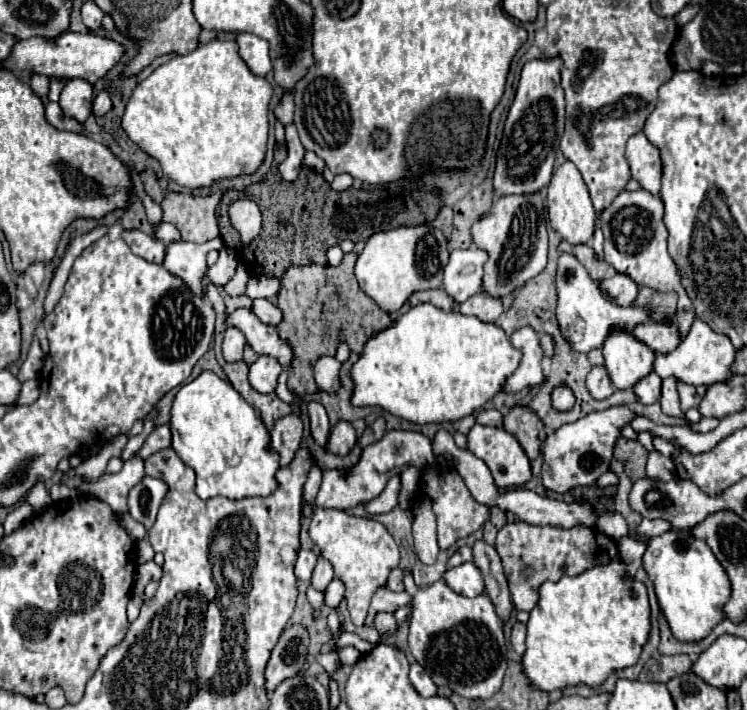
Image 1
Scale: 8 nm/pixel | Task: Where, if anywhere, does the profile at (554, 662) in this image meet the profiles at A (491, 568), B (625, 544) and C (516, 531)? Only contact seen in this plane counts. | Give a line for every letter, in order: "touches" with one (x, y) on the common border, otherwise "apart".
A: apart
B: touches (624, 563)
C: touches (559, 579)

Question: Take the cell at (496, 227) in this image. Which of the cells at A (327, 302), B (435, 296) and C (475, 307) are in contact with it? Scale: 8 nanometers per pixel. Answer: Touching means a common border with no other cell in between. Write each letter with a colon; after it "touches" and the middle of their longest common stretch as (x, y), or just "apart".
A: apart
B: apart
C: touches (490, 295)

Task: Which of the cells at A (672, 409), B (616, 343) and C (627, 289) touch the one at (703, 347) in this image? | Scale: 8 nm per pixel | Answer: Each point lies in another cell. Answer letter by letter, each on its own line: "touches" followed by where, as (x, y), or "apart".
A: touches (671, 376)
B: touches (652, 361)
C: apart

